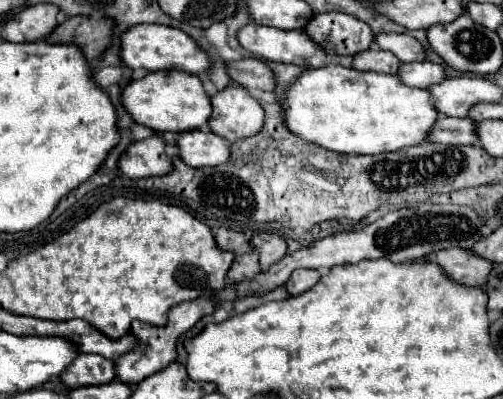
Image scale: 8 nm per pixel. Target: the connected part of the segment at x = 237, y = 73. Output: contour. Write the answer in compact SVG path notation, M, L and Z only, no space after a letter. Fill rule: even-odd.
M242 59L228 63L228 73L234 79L234 83L250 89L262 89L262 91L274 91L276 89L276 75L270 69L270 65L262 59Z

